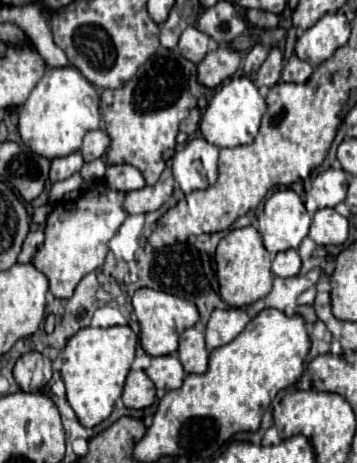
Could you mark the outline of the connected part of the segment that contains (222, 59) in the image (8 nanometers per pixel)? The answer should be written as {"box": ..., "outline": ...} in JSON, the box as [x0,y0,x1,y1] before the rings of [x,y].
{"box":[198,45,240,89],"outline":[[[222,45],[216,51],[210,51],[198,63],[198,83],[204,85],[206,89],[216,89],[226,79],[230,79],[238,67],[240,67],[240,53],[232,51],[228,45]]]}

